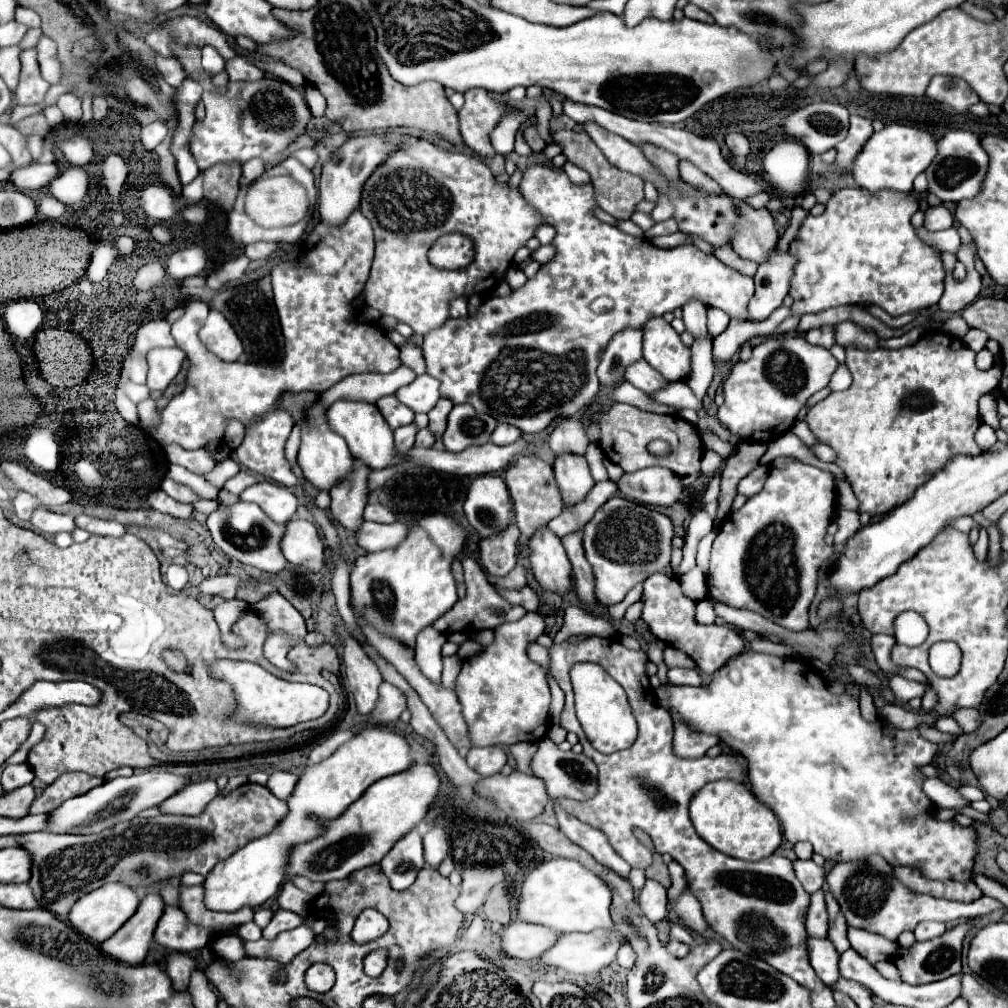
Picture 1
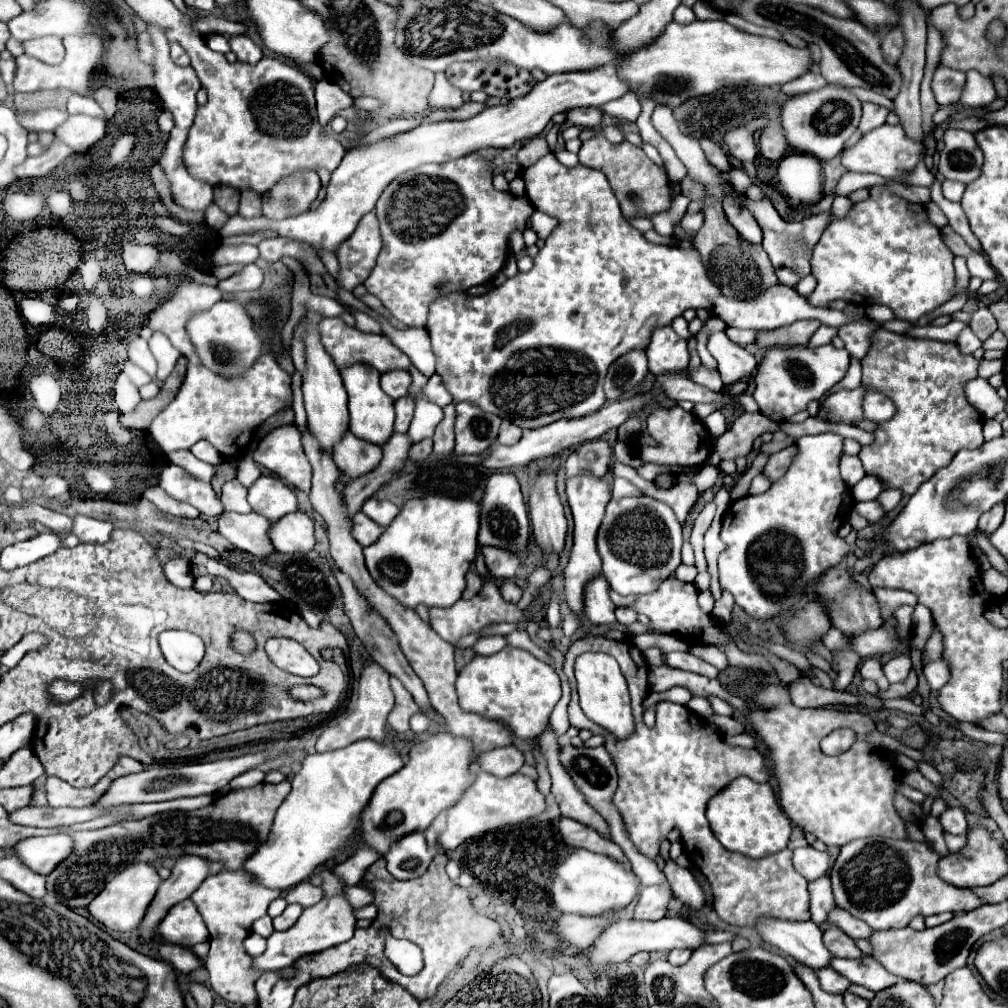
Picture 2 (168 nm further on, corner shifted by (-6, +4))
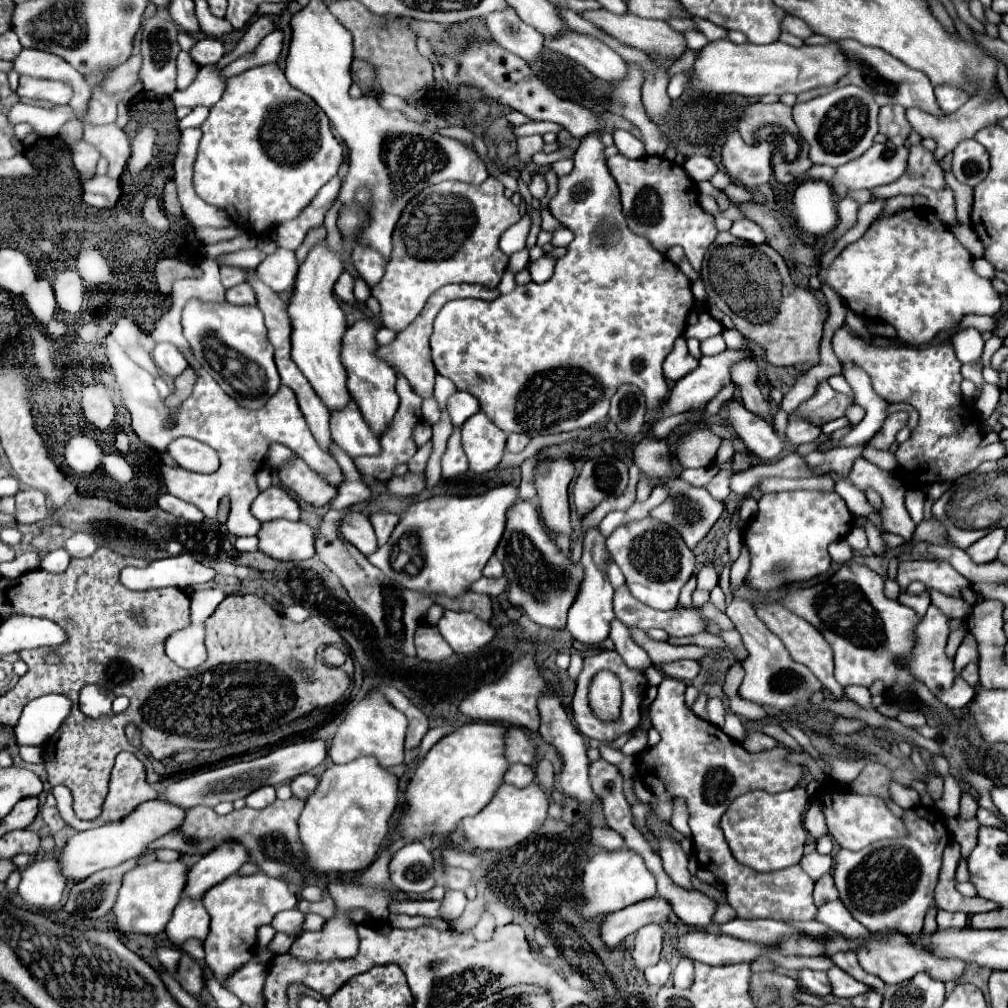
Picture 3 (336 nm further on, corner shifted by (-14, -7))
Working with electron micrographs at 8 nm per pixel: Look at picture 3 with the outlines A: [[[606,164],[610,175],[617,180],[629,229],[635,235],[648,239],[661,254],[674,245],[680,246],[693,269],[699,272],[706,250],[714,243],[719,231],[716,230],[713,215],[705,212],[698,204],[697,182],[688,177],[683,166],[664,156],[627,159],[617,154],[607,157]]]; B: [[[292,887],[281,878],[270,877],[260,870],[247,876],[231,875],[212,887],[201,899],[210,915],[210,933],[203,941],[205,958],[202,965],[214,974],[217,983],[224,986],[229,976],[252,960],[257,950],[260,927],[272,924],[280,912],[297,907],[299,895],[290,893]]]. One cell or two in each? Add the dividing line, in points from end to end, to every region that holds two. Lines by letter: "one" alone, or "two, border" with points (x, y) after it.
A: one
B: one

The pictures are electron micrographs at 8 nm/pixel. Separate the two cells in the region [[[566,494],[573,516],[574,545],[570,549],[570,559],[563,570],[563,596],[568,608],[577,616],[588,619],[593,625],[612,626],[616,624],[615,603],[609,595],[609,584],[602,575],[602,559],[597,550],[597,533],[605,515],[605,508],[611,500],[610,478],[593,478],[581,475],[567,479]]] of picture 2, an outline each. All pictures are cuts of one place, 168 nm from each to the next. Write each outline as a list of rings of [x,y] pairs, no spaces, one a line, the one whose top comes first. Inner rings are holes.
[[[581,475],[567,479],[566,494],[573,516],[574,545],[570,549],[570,559],[563,570],[563,596],[568,608],[577,616],[584,615],[584,591],[590,581],[602,575],[602,559],[597,550],[597,533],[605,515],[605,508],[611,500],[610,478],[593,478],[590,475]]]
[[[603,575],[597,576],[586,585],[584,591],[584,619],[593,625],[612,626],[616,624],[615,603],[609,595],[609,584]]]

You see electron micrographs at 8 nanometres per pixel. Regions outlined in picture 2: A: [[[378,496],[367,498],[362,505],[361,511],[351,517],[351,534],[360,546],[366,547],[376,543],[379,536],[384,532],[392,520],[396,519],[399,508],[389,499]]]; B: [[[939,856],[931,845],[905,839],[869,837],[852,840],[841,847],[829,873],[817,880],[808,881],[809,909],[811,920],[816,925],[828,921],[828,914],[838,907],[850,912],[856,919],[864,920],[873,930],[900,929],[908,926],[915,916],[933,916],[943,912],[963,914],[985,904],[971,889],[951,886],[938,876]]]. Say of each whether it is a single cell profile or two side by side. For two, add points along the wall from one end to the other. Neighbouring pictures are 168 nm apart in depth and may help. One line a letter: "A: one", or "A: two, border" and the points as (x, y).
A: two, border (361, 511), (372, 519), (383, 527)
B: two, border (828, 874), (832, 890), (836, 906)

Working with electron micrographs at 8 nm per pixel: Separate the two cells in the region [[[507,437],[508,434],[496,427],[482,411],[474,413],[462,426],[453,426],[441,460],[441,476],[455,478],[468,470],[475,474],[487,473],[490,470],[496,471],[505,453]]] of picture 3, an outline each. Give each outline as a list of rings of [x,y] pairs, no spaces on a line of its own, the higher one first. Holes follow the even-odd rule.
[[[482,411],[461,426],[461,442],[471,473],[496,471],[505,453],[508,434],[496,427]]]
[[[453,426],[452,434],[448,438],[445,453],[441,460],[441,476],[443,478],[455,478],[468,470],[468,461],[461,442],[461,426]]]

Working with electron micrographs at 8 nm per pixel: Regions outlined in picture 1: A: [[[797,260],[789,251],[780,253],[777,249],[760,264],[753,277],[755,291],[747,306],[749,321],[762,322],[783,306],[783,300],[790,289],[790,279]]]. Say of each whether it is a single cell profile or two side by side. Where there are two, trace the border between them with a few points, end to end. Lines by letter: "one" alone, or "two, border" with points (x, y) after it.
A: one

